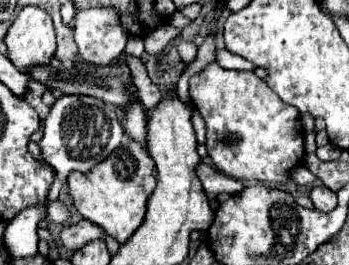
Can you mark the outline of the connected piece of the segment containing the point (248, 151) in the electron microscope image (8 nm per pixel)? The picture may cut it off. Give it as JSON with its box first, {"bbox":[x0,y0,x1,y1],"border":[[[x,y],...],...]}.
{"bbox":[190,63,304,183],"border":[[[208,63],[200,73],[190,77],[190,97],[204,117],[206,123],[206,149],[214,167],[226,177],[240,181],[262,181],[262,183],[286,183],[290,181],[290,169],[298,167],[304,157],[304,127],[300,111],[286,105],[264,79],[250,71],[222,69],[218,63]]]}

